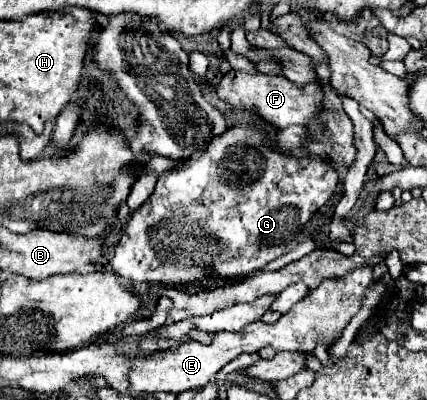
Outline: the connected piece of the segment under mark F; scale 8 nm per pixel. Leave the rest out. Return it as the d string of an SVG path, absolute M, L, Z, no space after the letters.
M230 70L218 82L216 92L218 92L218 98L222 98L232 108L256 110L266 122L278 128L288 128L292 124L308 126L308 122L314 122L316 114L320 114L320 84L318 82L298 88L286 78L276 78L276 76L268 76L260 72L248 74L242 70Z

